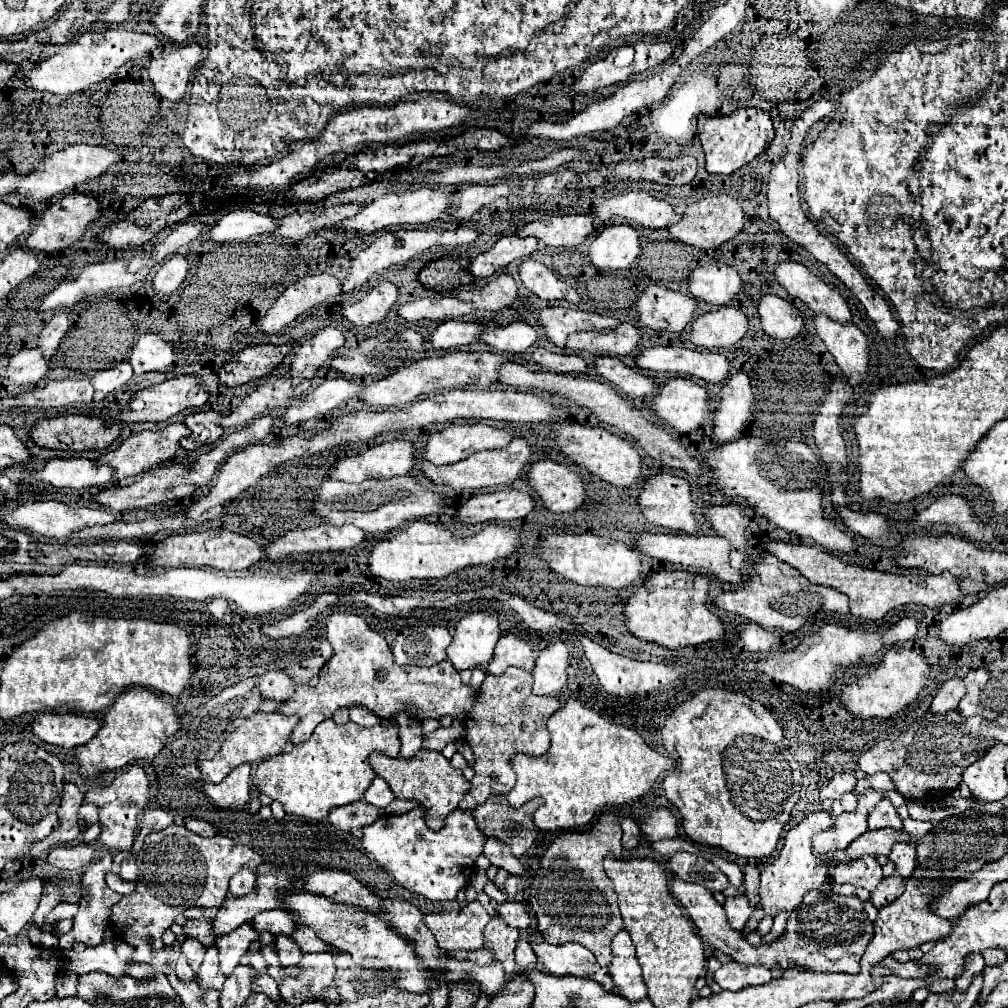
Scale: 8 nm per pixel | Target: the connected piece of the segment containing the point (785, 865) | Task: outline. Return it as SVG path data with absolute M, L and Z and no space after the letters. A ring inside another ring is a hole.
M816 811L810 813L802 823L794 825L786 837L784 837L784 847L780 851L780 855L776 857L774 863L768 863L762 873L760 873L760 899L762 899L762 907L766 911L766 915L778 915L780 911L794 911L804 893L810 889L820 889L822 883L828 879L828 871L832 861L826 857L820 857L818 853L814 853L812 847L812 837L820 831L826 831L834 825L832 815L826 811Z

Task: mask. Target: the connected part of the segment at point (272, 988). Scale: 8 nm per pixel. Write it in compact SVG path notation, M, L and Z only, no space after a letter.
M258 973L260 977L256 979L256 991L266 993L270 999L274 999L276 1003L282 1003L280 993L278 993L278 983L268 975L268 973Z

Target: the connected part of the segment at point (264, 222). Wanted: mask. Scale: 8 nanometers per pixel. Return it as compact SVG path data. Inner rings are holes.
M232 211L224 215L212 229L210 241L212 243L232 243L244 241L246 237L254 237L260 233L271 233L278 227L279 220L268 215L254 213L254 211Z

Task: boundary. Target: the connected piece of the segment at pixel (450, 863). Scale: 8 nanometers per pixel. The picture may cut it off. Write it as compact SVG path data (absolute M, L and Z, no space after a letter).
M414 807L404 815L384 815L380 821L364 827L364 849L394 875L394 879L432 901L456 899L456 893L464 889L470 881L476 859L482 855L482 847L486 843L484 833L480 833L472 811L452 811L446 817L446 825L440 831L432 831L426 825L426 809Z

